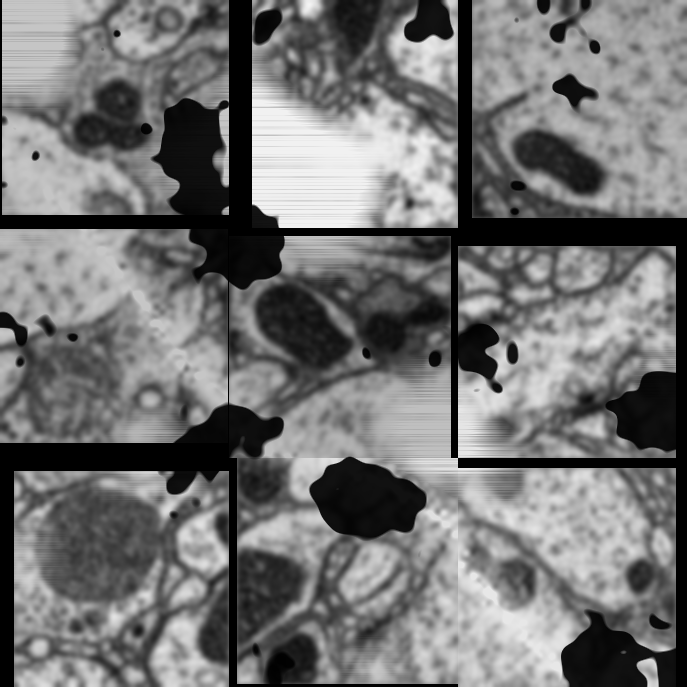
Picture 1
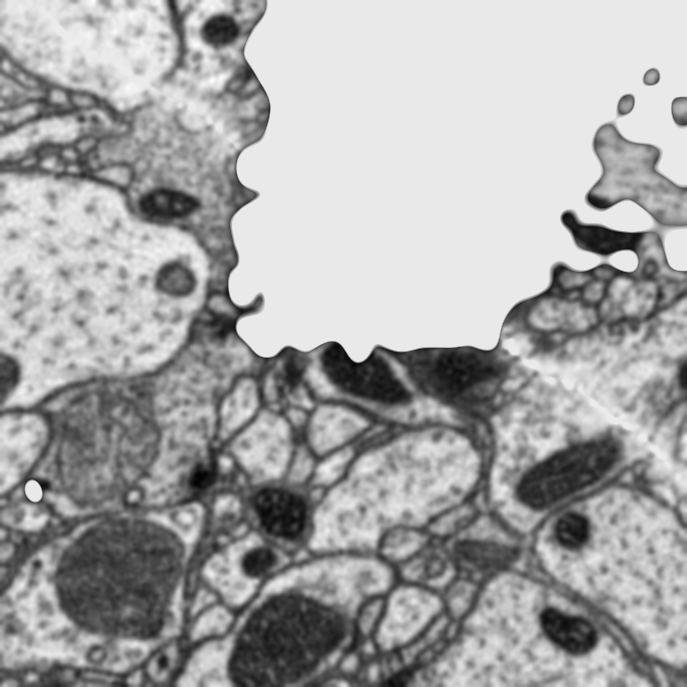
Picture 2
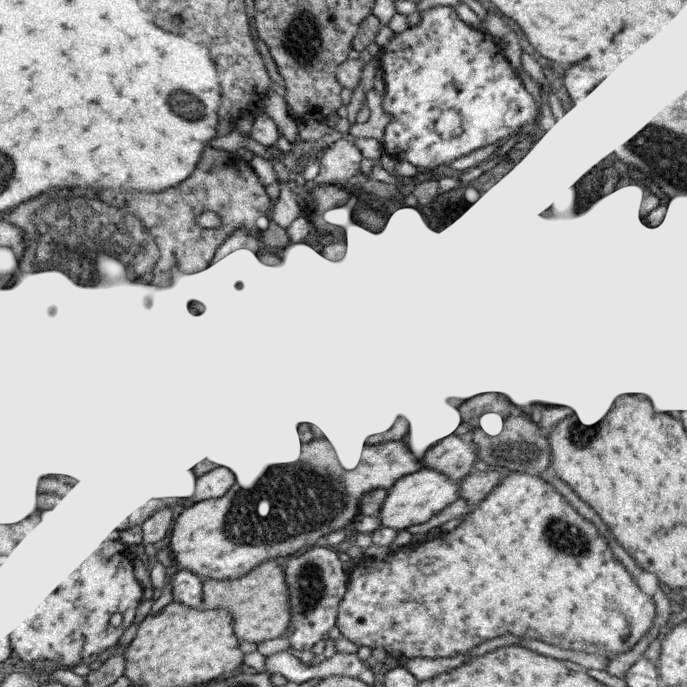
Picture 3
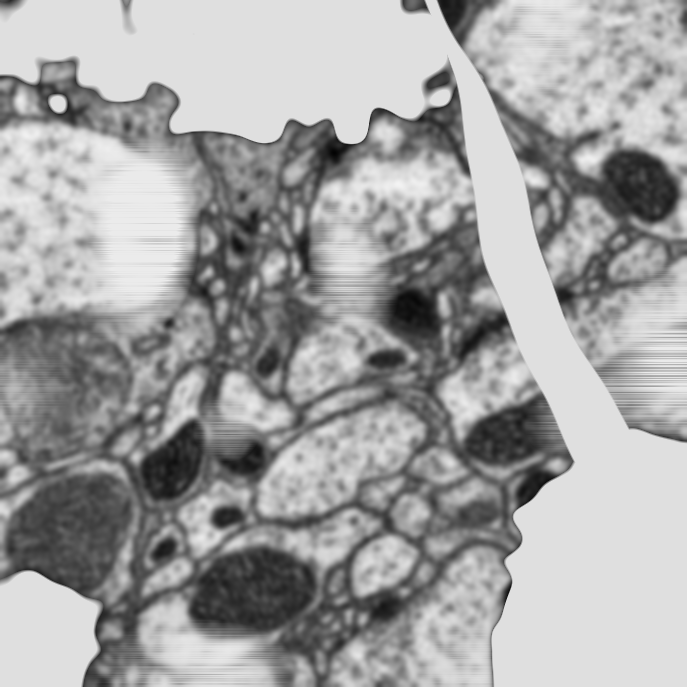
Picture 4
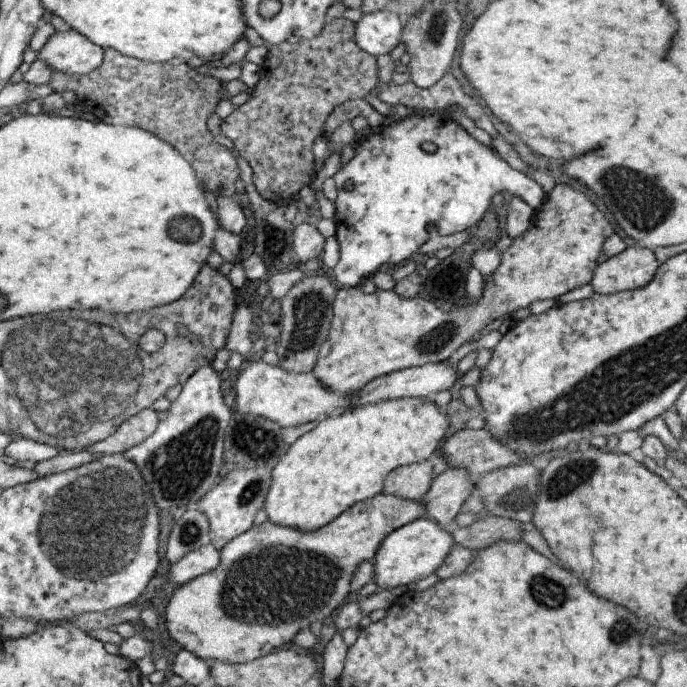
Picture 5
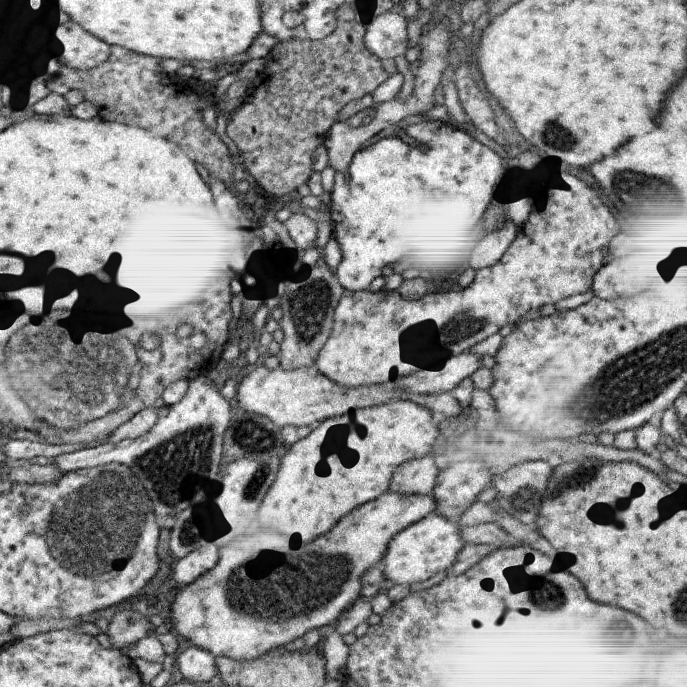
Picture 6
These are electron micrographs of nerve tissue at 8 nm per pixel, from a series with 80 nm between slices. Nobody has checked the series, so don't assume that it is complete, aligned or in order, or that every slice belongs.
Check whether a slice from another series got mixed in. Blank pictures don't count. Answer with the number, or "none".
none

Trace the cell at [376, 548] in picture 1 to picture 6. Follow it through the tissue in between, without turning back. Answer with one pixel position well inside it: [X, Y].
[413, 555]

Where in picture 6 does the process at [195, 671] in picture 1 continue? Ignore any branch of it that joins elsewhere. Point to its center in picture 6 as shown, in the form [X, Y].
[265, 591]

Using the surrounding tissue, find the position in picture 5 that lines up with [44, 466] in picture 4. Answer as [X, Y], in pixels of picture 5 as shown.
[63, 457]

